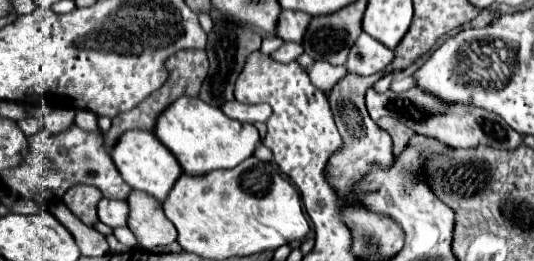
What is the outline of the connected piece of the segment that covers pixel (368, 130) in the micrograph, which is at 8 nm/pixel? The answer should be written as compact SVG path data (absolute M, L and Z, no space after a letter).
M386 72L382 74L376 74L376 76L358 76L358 74L346 74L334 88L332 92L328 94L328 100L330 100L330 108L334 112L334 120L336 120L336 126L342 134L342 140L344 140L344 148L338 150L330 160L328 160L328 166L326 166L326 178L330 178L330 184L336 188L336 190L350 190L350 186L354 182L358 182L362 178L362 174L374 164L382 164L382 166L388 166L394 158L392 154L392 140L390 136L380 128L376 126L376 122L368 116L366 112L366 106L364 106L364 94L366 90L378 80L382 78Z

